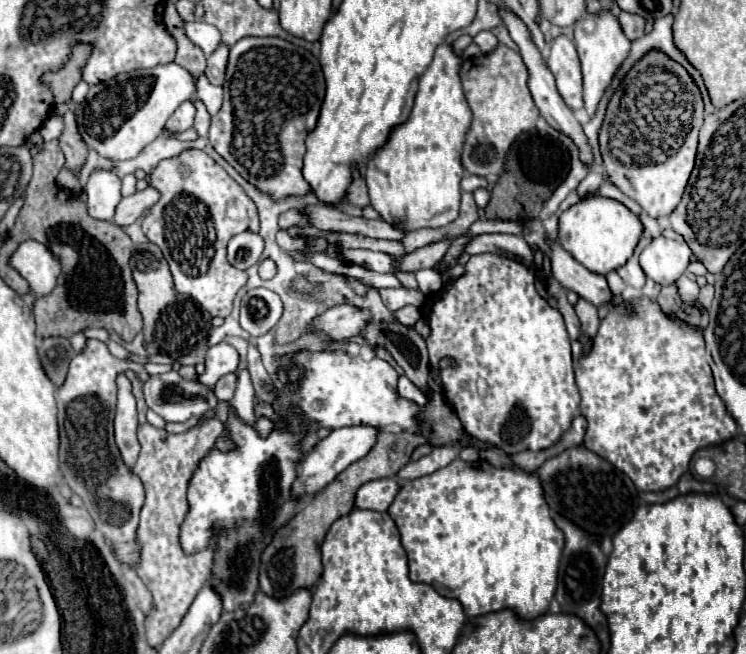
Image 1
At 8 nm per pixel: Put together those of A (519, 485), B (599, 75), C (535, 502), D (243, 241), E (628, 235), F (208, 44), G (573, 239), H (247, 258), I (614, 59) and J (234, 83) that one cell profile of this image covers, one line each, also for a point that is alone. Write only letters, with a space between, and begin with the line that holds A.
A C
B I
D H
E G
F
J

